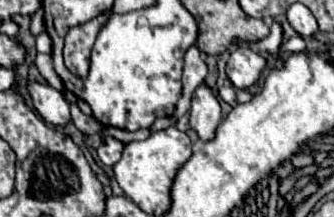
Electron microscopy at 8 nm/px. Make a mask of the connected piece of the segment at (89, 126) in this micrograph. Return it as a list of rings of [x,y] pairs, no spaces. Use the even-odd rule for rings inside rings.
[[[65,91],[65,97],[67,97],[67,101],[71,103],[71,121],[75,123],[75,127],[83,133],[83,135],[93,135],[93,133],[99,133],[101,129],[103,129],[103,125],[99,123],[99,121],[95,121],[95,117],[87,117],[87,115],[83,115],[81,111],[79,111],[79,107],[77,107],[77,99],[75,99],[75,95],[71,95],[69,91]]]

